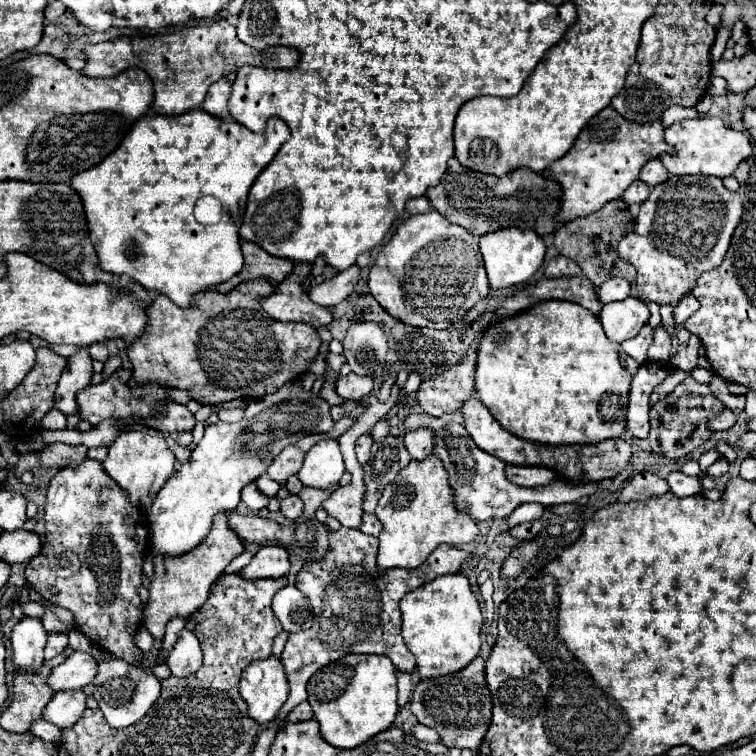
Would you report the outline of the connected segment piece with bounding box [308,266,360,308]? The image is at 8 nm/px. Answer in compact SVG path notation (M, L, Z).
M352 266L352 268L344 270L344 272L338 272L334 278L324 280L318 286L312 286L308 290L308 296L318 306L332 308L332 306L340 304L346 296L350 296L350 292L356 286L358 278L360 278L360 268L358 266Z

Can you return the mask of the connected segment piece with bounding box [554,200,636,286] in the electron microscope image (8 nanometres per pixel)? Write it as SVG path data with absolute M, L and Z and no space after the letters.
M612 200L596 214L576 218L576 220L560 226L554 234L554 246L562 256L576 260L576 264L582 268L582 272L594 286L600 286L602 282L606 282L608 278L614 278L614 276L622 276L632 284L636 280L636 270L632 270L632 266L628 266L626 262L620 262L620 258L616 258L616 246L618 246L620 238L632 230L632 226L634 226L632 216L628 214L626 204L622 200Z

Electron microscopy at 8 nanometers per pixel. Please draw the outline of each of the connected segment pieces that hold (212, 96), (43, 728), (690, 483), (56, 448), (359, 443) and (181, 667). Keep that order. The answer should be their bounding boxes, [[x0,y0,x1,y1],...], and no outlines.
[[202,78,232,122],[30,718,60,744],[666,472,704,498],[36,444,88,468],[356,432,374,466],[166,630,202,676]]

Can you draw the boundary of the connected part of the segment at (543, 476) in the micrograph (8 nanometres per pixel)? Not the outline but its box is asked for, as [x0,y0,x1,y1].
[504,464,556,488]

